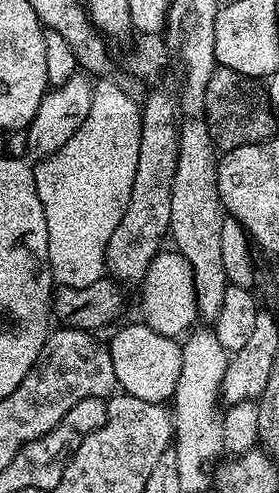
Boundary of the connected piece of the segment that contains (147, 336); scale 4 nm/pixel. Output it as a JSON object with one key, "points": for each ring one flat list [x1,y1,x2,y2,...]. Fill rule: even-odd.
{"points":[[138,322,138,324,130,324,127,328,120,329,111,340,108,340,108,347,112,358,112,370,116,370,118,388,125,395,132,398,144,398,144,402,157,404,166,404,173,397,180,377,182,358,182,344,175,337,157,333,145,322]]}

